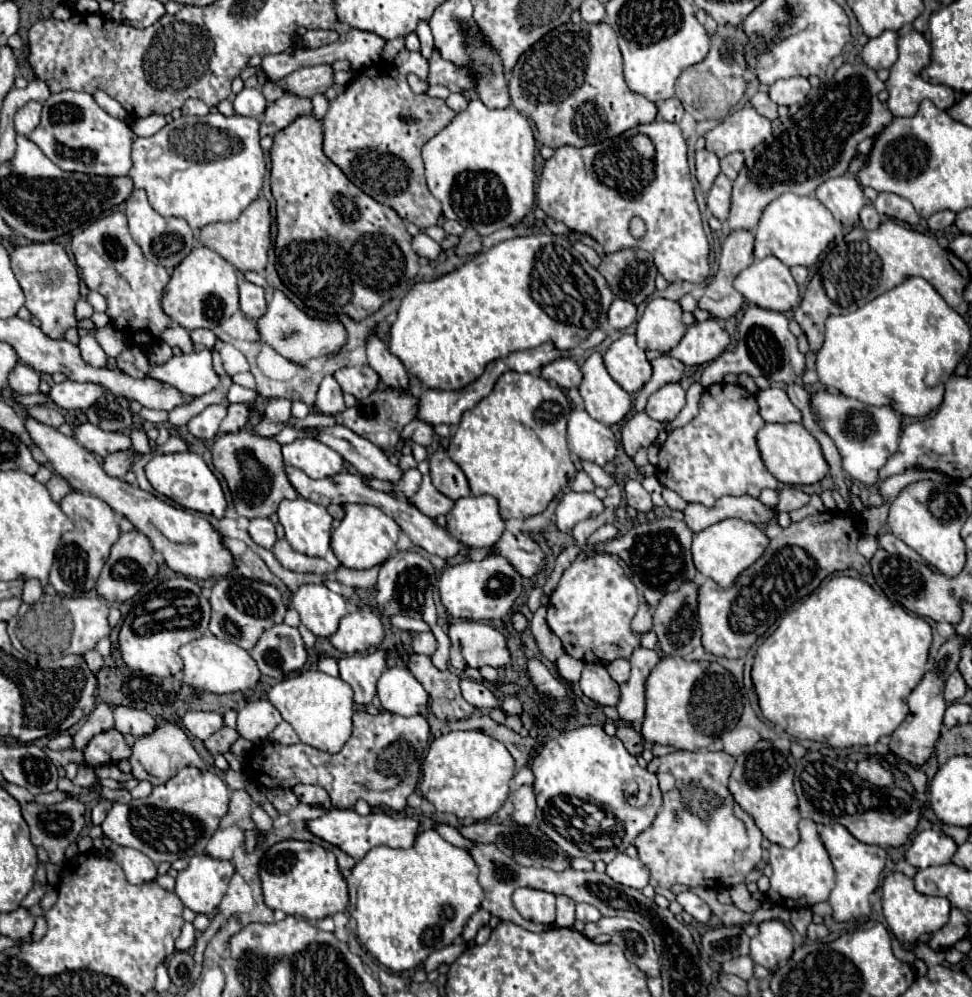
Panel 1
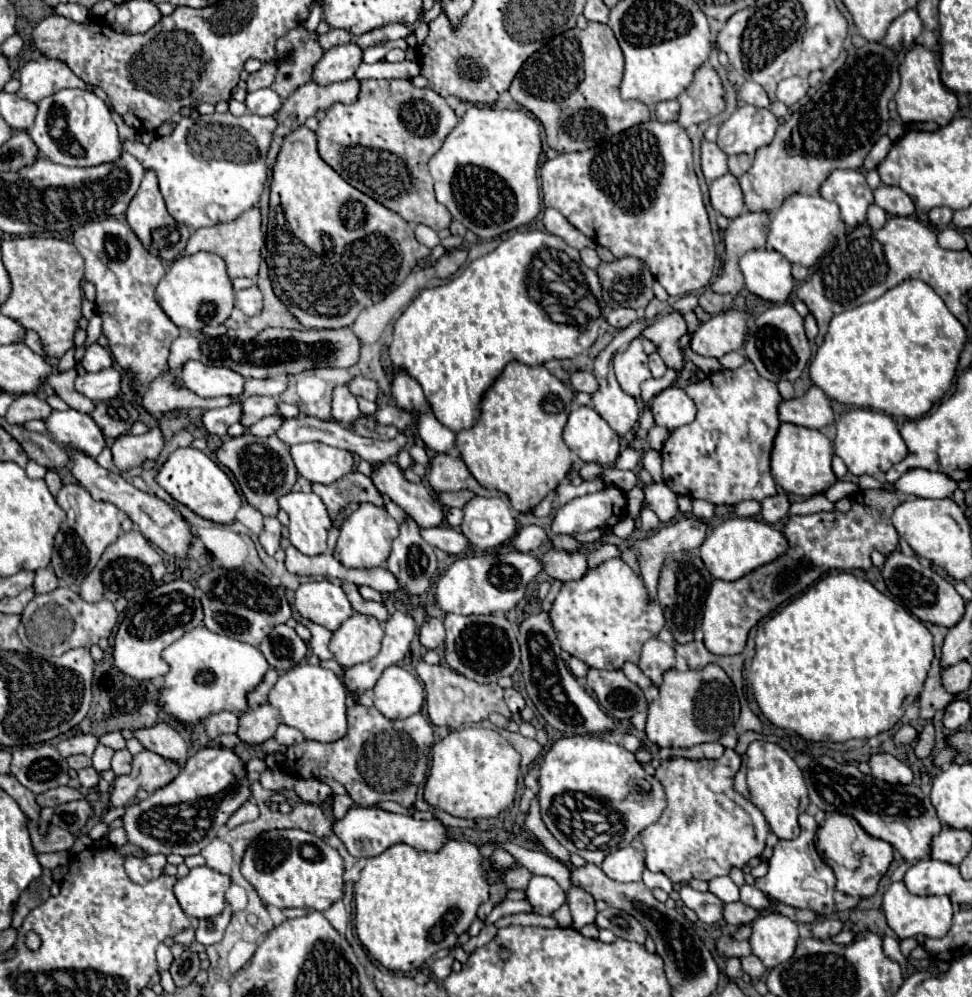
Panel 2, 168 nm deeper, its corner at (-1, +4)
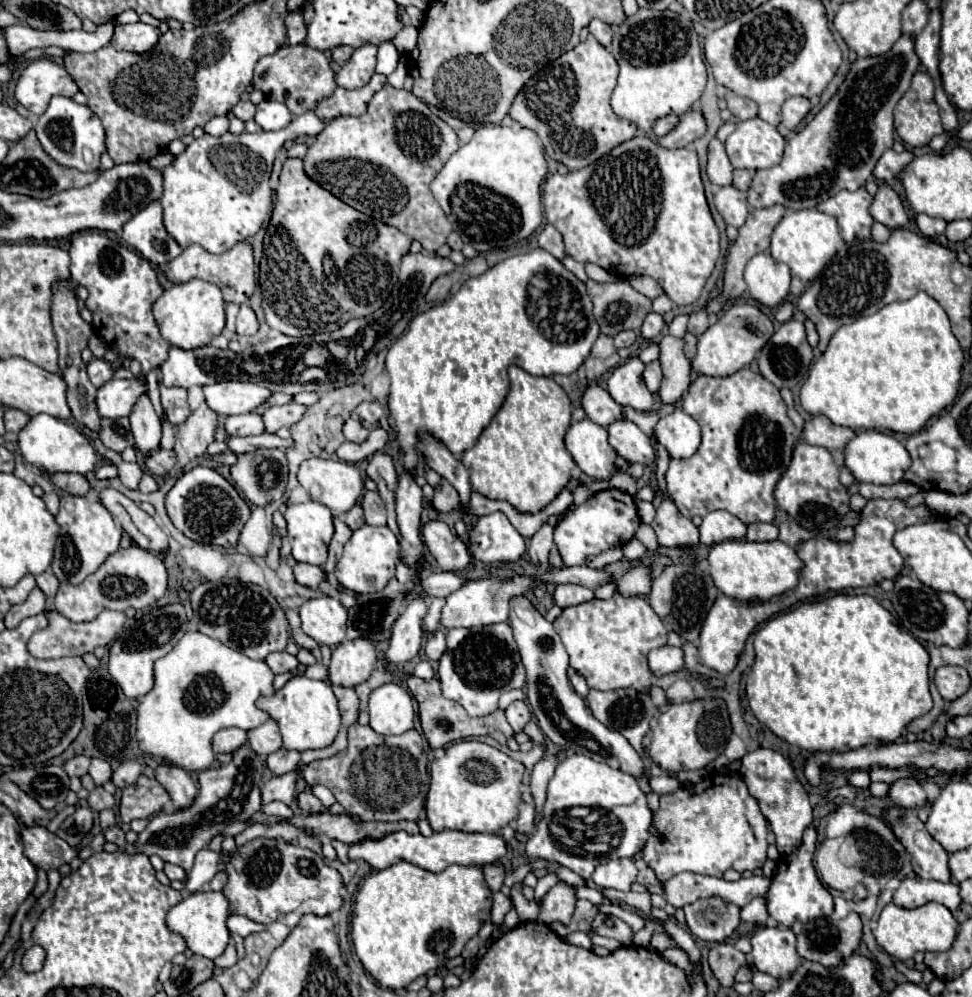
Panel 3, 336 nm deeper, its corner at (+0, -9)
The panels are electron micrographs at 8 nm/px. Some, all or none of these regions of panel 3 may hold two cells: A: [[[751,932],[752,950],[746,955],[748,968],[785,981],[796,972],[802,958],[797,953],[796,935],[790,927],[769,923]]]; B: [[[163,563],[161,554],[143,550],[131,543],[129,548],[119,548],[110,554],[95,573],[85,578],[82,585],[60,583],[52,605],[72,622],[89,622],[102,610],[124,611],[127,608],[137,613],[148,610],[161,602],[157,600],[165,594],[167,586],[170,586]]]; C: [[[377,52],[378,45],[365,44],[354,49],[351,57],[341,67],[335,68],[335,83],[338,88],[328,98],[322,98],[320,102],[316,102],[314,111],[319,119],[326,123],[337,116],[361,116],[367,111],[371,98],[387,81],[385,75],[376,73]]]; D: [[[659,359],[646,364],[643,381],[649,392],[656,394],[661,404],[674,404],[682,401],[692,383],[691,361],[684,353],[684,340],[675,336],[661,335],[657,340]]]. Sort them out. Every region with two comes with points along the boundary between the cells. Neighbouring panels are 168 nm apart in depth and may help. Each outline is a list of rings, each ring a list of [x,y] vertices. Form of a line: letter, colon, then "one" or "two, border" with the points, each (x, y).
A: one
B: one
C: two, border (375, 72), (369, 81), (360, 87), (352, 89), (338, 87)
D: two, border (659, 361), (662, 378), (656, 394)

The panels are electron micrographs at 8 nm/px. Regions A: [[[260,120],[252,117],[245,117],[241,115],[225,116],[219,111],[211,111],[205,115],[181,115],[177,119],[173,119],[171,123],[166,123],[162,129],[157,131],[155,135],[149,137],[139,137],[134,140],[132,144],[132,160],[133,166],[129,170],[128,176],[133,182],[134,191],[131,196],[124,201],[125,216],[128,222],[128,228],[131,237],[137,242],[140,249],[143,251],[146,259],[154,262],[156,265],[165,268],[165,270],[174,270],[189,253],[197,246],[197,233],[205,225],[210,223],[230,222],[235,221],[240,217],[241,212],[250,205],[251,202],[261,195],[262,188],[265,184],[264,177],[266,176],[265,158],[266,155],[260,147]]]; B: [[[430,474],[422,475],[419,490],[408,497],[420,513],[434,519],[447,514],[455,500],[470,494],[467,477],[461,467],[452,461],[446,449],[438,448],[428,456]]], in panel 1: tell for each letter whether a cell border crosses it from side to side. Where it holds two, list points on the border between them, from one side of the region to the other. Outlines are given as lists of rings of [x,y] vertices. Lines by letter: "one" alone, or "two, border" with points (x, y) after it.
A: two, border (134, 190), (140, 188), (146, 195), (149, 203), (164, 216), (180, 217), (196, 231)
B: two, border (430, 474), (432, 484), (453, 502)

